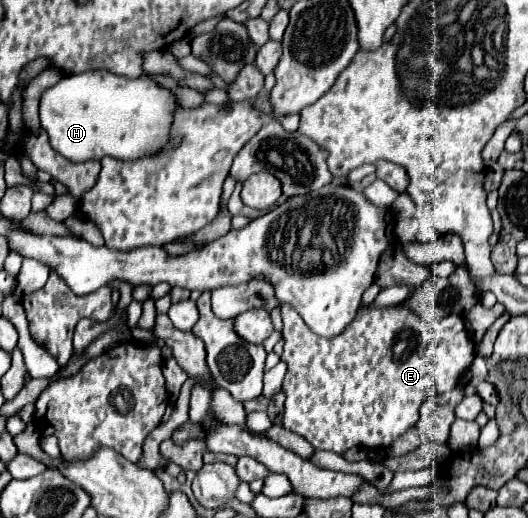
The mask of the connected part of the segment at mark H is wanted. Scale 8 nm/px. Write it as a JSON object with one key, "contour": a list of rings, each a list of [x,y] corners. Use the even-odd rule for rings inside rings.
{"contour":[[[98,69],[62,77],[62,81],[58,81],[54,87],[48,87],[40,97],[40,125],[48,133],[50,145],[66,159],[88,161],[88,159],[102,159],[104,155],[108,155],[114,159],[128,161],[146,153],[154,153],[166,145],[174,107],[176,107],[174,95],[164,87],[150,83],[148,77],[128,79]]]}

